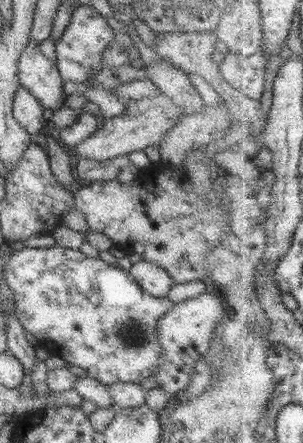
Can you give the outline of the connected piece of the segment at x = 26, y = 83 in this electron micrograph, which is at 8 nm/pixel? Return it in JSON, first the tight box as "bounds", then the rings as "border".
{"bounds":[17,40,65,109],"border":[[[28,40],[17,62],[19,86],[38,99],[42,108],[56,109],[65,98],[63,78],[55,64],[38,49],[39,44]]]}

